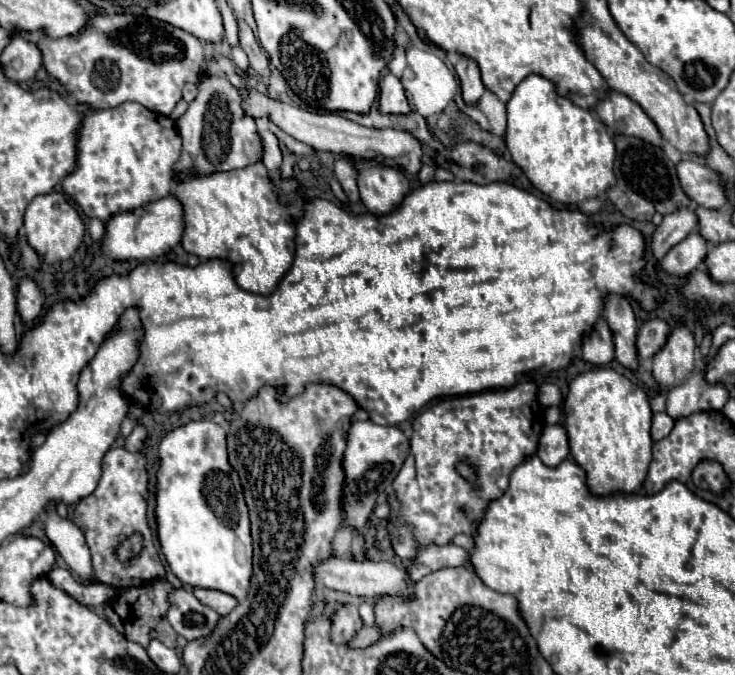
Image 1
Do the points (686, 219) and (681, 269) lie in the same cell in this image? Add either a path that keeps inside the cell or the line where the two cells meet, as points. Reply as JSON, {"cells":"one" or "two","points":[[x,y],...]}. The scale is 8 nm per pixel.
{"cells":"two","points":[[660,262],[691,231],[697,230]]}

